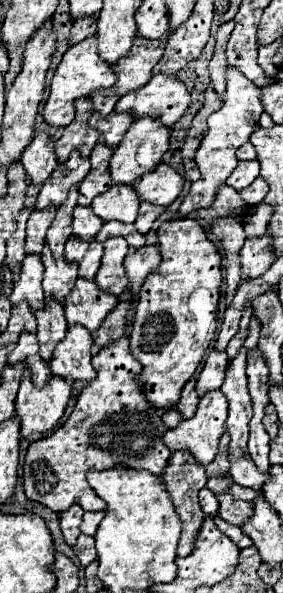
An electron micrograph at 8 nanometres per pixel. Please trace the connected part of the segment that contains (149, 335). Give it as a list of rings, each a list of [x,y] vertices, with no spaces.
[[[177,218],[165,220],[157,230],[161,264],[159,268],[147,276],[143,288],[139,290],[139,304],[135,308],[133,330],[131,330],[131,352],[141,362],[143,372],[139,380],[147,392],[147,400],[153,406],[171,410],[175,402],[179,402],[181,388],[195,374],[197,366],[207,354],[211,340],[215,340],[217,330],[217,304],[219,304],[219,286],[221,286],[221,254],[217,246],[207,238],[205,230],[197,220]]]

